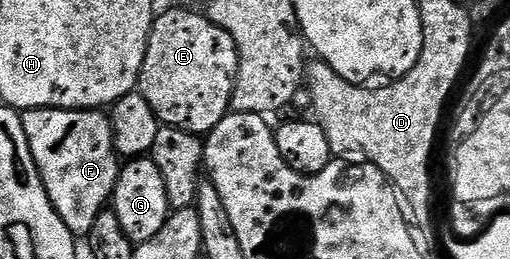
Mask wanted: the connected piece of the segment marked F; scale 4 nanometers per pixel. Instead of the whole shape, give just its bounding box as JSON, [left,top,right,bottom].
[22,108,122,238]

